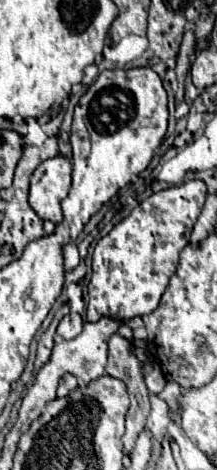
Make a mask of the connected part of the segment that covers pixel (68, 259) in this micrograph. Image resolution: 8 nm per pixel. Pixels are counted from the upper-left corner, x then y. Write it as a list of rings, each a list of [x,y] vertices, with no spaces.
[[[65,245],[63,247],[64,266],[66,271],[71,271],[78,266],[80,262],[80,255],[77,246]]]

